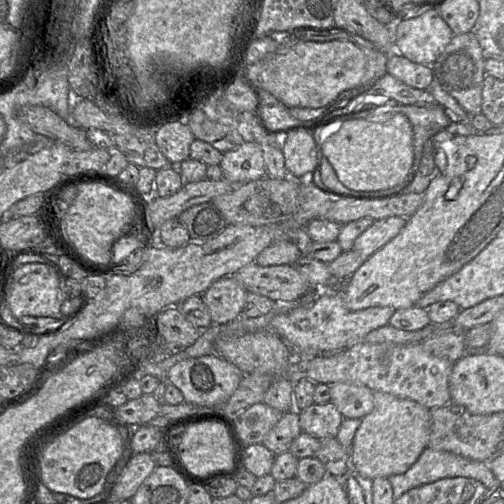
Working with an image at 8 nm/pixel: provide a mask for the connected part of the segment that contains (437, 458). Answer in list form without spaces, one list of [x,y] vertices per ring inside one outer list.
[[[425,448],[416,462],[405,472],[390,476],[393,498],[410,489],[443,478],[465,477],[481,482],[488,490],[502,488],[488,462],[471,460],[458,454]]]

